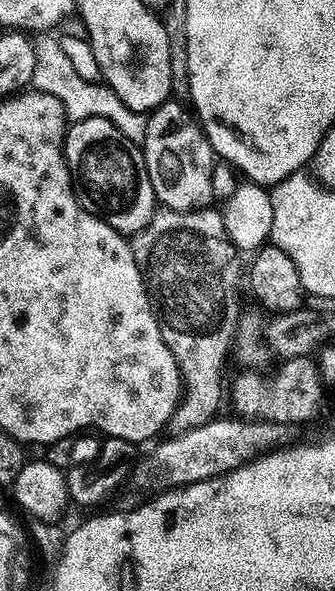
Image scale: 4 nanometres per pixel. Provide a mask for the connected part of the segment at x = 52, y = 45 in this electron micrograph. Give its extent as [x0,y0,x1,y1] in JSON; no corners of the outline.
[31,34,145,142]

